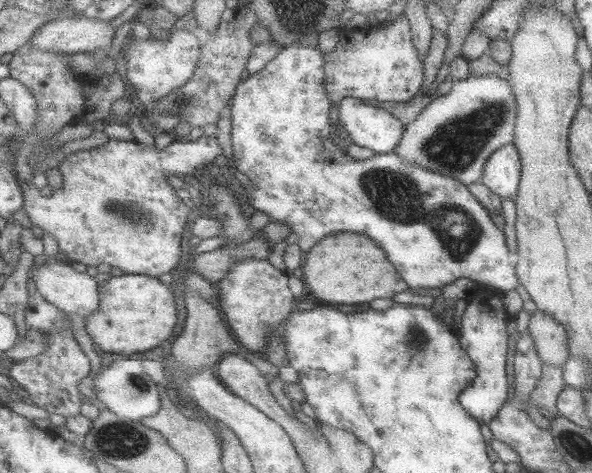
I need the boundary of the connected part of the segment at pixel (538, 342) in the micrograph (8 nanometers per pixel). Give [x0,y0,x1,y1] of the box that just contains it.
[527,310,570,368]

